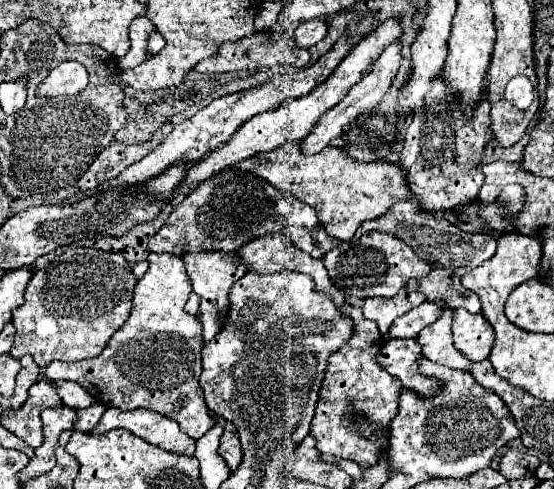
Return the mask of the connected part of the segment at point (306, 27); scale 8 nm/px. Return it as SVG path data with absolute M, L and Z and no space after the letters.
M310 20L302 22L296 28L296 42L300 48L310 48L316 42L320 42L328 34L328 22L326 20Z

